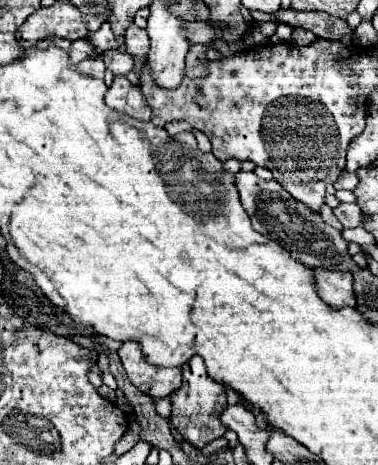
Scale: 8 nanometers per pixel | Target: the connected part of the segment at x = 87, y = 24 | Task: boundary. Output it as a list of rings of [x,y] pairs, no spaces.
[[[54,2],[50,8],[40,8],[34,12],[16,32],[22,48],[32,46],[34,42],[46,36],[58,36],[66,40],[86,38],[88,32],[94,32],[108,20],[110,10],[102,14],[84,14],[72,2]]]

